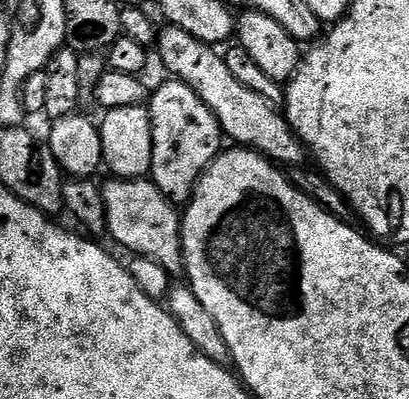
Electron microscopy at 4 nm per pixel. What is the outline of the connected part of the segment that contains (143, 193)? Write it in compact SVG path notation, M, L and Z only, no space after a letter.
M110 179L107 185L101 186L102 198L106 204L106 227L108 237L111 237L118 245L127 249L127 254L147 257L154 263L160 263L164 271L172 275L183 272L184 262L182 259L182 218L173 201L170 201L149 179L136 181L124 181L121 179Z

